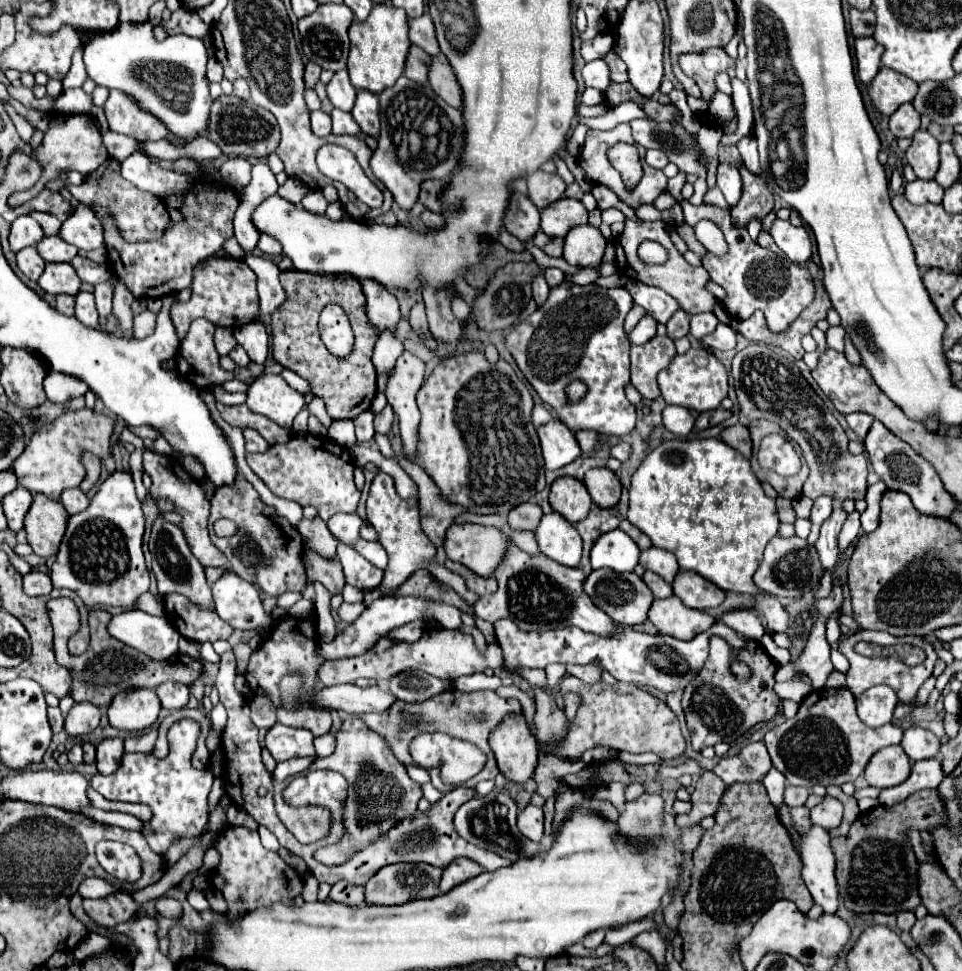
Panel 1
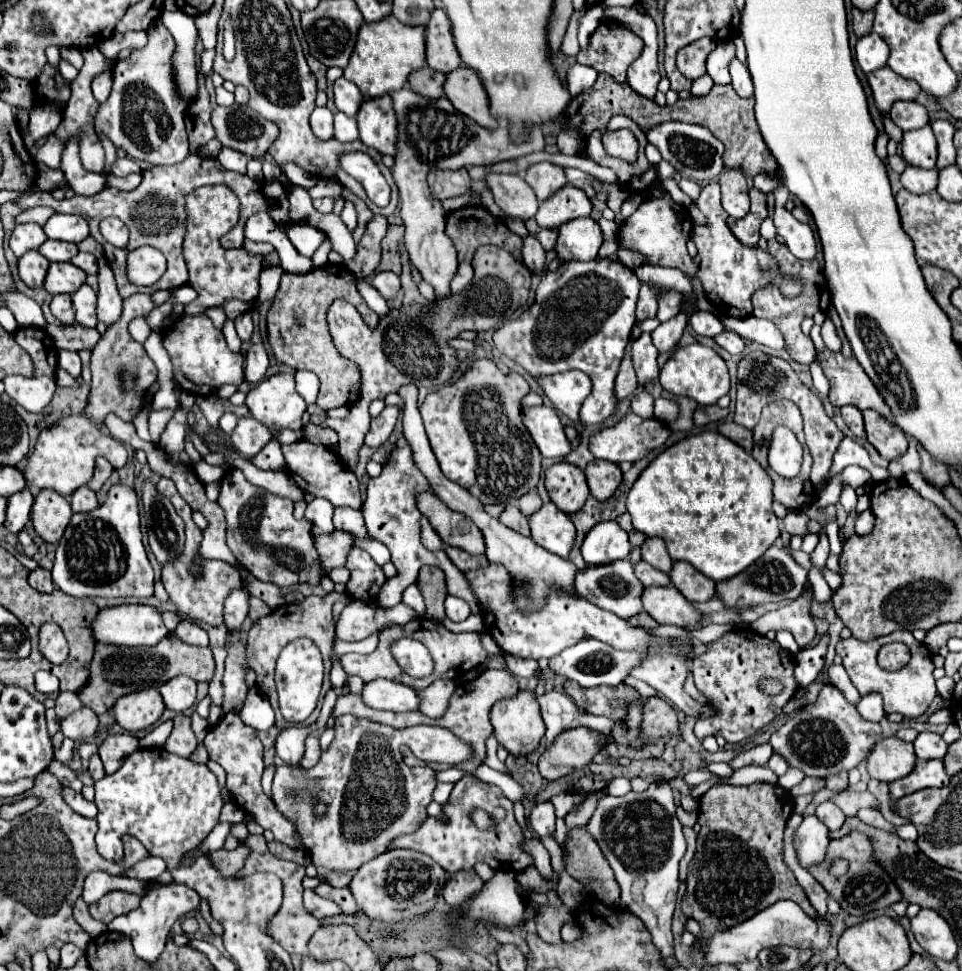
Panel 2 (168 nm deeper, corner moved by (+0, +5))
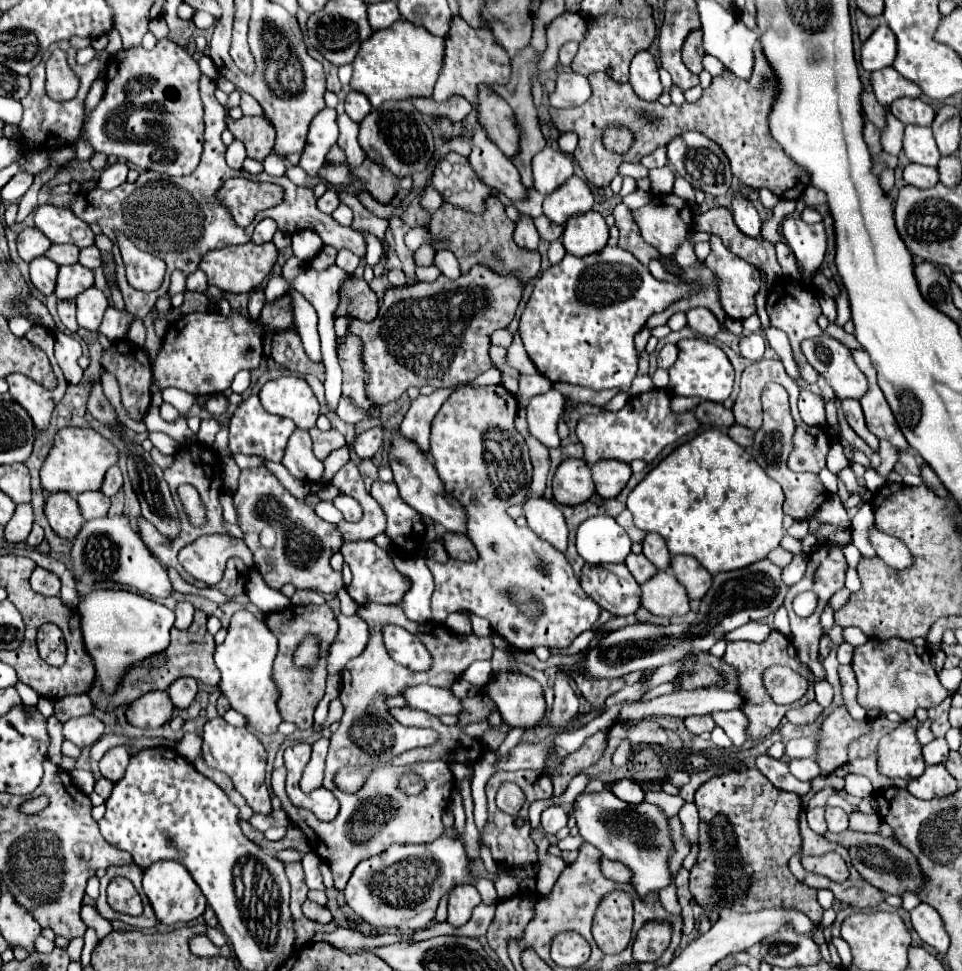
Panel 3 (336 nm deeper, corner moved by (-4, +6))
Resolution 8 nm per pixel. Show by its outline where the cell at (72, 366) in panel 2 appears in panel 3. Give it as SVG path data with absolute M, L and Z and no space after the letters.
M58 328L54 330L56 338L56 360L68 380L68 384L77 385L82 380L84 370L78 366L78 358L82 355L82 347L78 340L72 336L60 332Z

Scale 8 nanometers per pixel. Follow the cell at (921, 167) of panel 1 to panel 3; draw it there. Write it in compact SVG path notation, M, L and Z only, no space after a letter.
M914 124L906 126L904 152L910 162L924 164L924 166L938 166L938 160L940 160L932 130L922 128L922 126L914 126Z

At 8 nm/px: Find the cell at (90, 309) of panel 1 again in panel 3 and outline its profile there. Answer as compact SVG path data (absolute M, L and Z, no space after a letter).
M88 288L86 292L76 296L76 306L78 306L78 326L86 330L98 330L102 316L108 308L108 300L102 290L98 288Z

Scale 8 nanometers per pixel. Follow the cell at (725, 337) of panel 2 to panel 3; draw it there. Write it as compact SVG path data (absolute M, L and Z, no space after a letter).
M746 334L740 338L740 352L748 360L760 360L764 354L764 336L762 334Z

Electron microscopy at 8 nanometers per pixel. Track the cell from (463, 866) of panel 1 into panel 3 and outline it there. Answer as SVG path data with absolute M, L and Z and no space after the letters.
M470 884L456 886L448 896L448 924L456 928L464 926L478 904L480 904L480 894L474 886Z

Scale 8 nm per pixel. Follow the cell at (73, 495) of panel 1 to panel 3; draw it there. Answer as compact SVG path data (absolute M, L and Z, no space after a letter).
M84 492L78 496L78 504L80 504L82 516L86 520L94 520L108 514L110 498L106 498L102 492Z

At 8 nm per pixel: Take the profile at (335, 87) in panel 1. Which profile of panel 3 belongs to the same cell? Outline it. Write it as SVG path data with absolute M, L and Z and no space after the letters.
M350 92L344 100L346 106L346 114L354 120L354 122L362 122L362 118L372 110L370 102L366 96L362 96L360 92Z

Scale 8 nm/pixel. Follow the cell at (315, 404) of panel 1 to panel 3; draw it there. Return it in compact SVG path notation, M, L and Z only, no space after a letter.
M317 427L310 430L310 436L312 436L312 442L314 442L314 454L324 460L332 450L338 450L346 444L344 436L338 432L338 430L330 430L330 432L322 432Z

